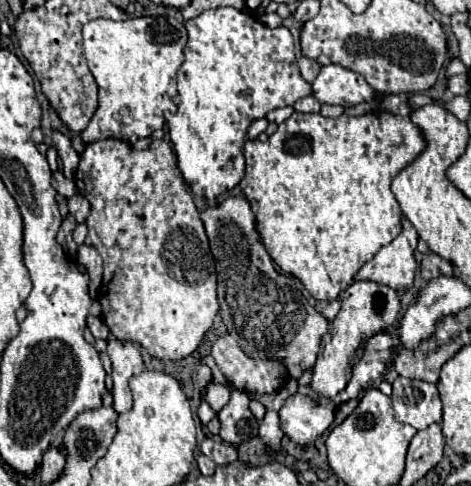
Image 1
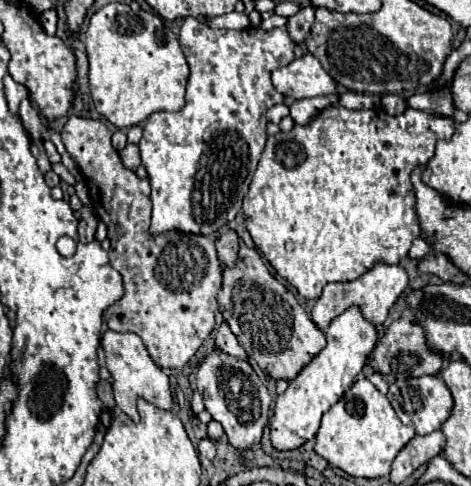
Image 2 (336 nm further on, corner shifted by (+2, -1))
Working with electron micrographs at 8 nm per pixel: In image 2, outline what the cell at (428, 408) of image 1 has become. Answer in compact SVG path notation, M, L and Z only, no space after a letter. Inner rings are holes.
M420 376L420 378L410 378L406 382L394 382L390 386L388 400L396 410L398 418L410 424L416 430L416 434L430 434L438 430L442 422L450 416L452 404L454 404L452 394L440 376Z

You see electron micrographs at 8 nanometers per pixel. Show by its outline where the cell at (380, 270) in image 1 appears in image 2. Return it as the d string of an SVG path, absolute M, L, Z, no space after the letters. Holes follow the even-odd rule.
M376 264L372 270L368 270L366 274L362 274L360 278L352 280L352 282L336 282L336 284L326 284L322 296L316 300L316 306L312 308L312 320L314 324L326 332L330 322L340 316L346 308L350 308L352 304L360 306L364 318L368 318L372 324L382 324L388 316L388 310L394 306L394 302L408 290L410 278L408 272L398 266L398 264Z

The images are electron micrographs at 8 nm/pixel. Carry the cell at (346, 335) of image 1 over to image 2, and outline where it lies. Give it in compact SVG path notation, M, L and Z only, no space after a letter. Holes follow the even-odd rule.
M350 306L346 312L334 318L325 332L325 337L328 340L326 348L302 368L302 372L288 384L286 392L276 400L274 414L270 418L272 446L276 450L300 448L306 440L316 436L320 428L320 418L354 384L358 372L364 368L368 356L378 342L376 326L362 316L358 306Z

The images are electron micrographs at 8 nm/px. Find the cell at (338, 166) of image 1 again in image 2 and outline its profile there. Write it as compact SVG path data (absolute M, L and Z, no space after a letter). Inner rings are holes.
M330 106L326 110L322 110L318 116L314 116L310 120L310 124L306 126L294 126L290 132L278 132L274 136L268 136L266 140L266 148L262 152L262 158L258 162L258 170L250 182L250 190L244 198L244 220L246 220L246 228L256 244L256 248L266 256L266 260L270 262L270 266L288 282L292 284L304 298L320 298L322 288L330 282L348 282L348 280L356 280L358 276L362 276L364 272L368 272L374 264L384 262L384 264L398 264L400 258L404 258L412 246L412 240L420 236L420 224L414 212L414 192L412 192L412 184L410 184L410 172L418 166L418 164L426 164L436 150L436 142L440 140L448 140L454 134L454 120L446 118L442 114L436 112L424 112L424 110L414 110L414 108L406 108L404 114L400 116L390 116L386 114L382 108L372 108L372 110L346 110L346 108L336 108Z

